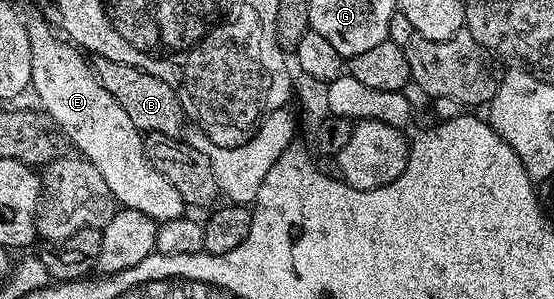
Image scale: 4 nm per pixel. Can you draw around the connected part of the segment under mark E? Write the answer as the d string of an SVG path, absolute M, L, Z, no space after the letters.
M28 18L26 24L29 33L29 49L33 49L33 77L30 90L33 95L35 91L36 97L39 98L38 106L46 111L48 117L59 126L66 142L70 146L72 143L79 150L76 152L82 158L97 165L101 177L105 177L105 185L109 185L115 202L120 208L137 209L137 213L145 213L145 217L154 219L158 224L180 218L185 211L181 193L177 193L174 185L149 162L143 148L144 136L138 127L133 125L133 121L129 119L121 105L117 103L116 97L111 96L109 90L101 85L88 56L80 48L68 42L66 38L58 34L55 36L45 20Z

